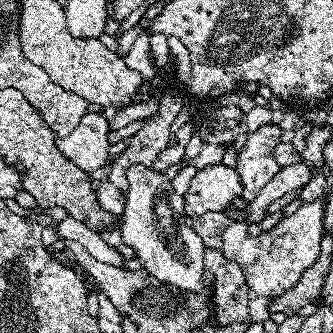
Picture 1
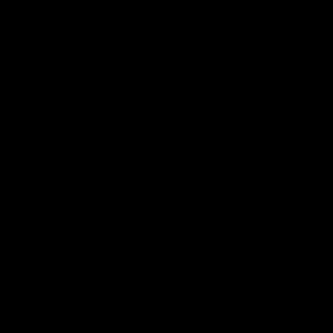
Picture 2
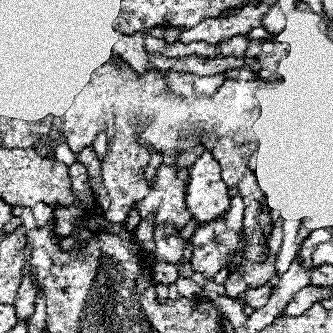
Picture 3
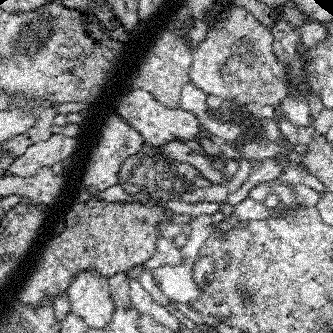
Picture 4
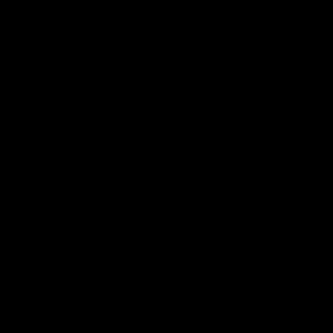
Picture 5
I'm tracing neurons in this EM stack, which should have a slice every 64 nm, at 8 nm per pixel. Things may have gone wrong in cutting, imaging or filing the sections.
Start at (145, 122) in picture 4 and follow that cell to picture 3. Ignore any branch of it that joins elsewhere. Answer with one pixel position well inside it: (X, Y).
(208, 197)

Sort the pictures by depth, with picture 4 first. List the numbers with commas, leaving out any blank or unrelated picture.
4, 1, 3

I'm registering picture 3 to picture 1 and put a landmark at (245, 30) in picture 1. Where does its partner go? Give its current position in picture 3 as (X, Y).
(112, 318)

